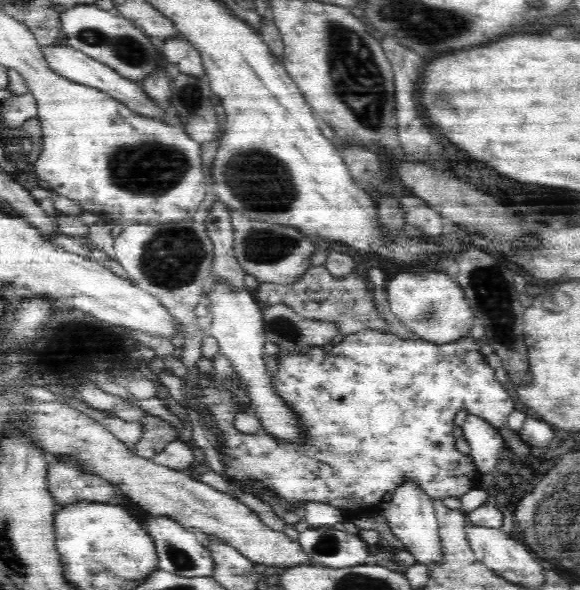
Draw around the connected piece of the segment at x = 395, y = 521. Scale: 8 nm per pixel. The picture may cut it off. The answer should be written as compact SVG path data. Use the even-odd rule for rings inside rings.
M403 486L397 494L392 494L388 503L383 503L376 509L389 524L391 534L404 544L404 548L414 555L417 563L439 566L445 562L445 551L442 550L442 539L439 536L438 520L433 506L433 500L427 493L415 490L415 486Z

